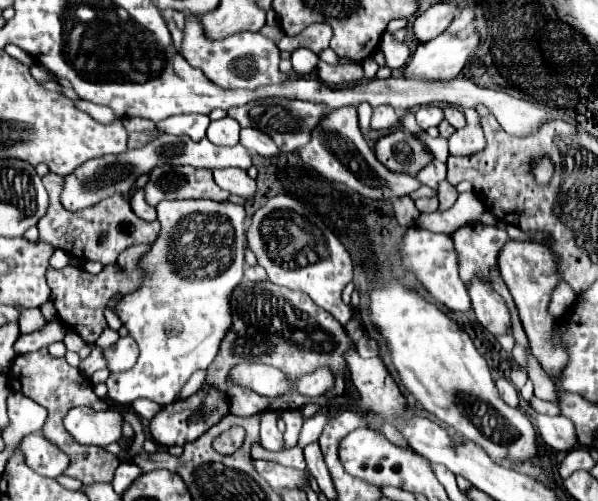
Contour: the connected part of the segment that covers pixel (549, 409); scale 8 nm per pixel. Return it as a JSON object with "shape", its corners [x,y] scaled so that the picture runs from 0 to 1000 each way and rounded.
{"shape":[[[885,796],[885,808],[898,820],[898,824],[911,824],[911,828],[935,828],[935,812],[921,800],[908,800],[908,796]]]}

